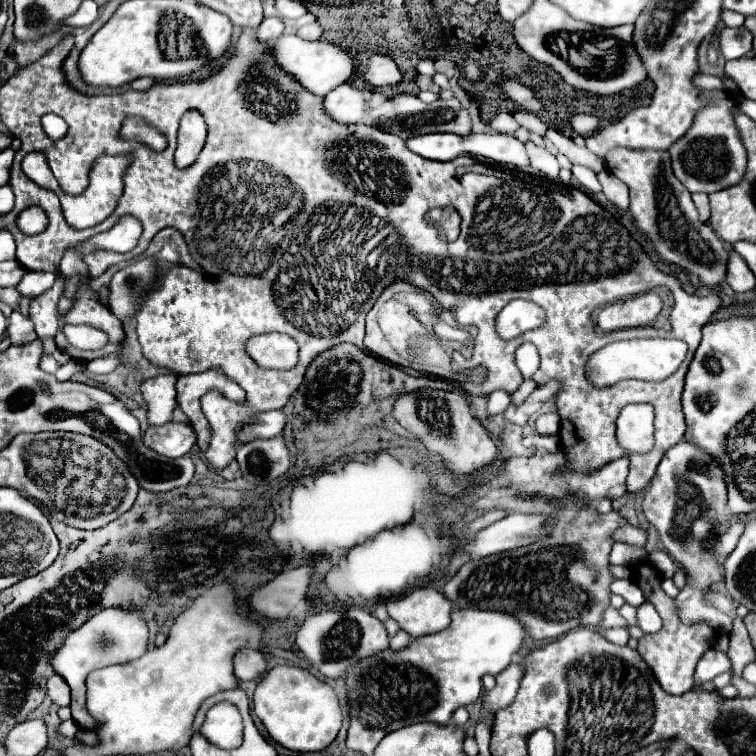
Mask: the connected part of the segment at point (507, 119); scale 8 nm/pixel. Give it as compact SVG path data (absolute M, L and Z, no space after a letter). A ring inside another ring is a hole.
M497 114L493 120L489 120L487 126L493 132L503 132L503 134L513 134L519 128L519 124L513 120L511 114Z

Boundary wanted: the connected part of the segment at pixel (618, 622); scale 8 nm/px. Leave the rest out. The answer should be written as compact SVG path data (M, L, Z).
M609 606L603 614L603 620L601 620L601 628L611 628L611 626L627 626L627 620L619 614L619 610L615 610L613 606Z

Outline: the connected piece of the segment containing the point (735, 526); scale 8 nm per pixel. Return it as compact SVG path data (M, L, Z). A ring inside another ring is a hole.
M733 520L733 522L731 522L731 528L713 542L713 550L715 550L719 556L731 554L731 552L735 550L735 546L737 546L739 538L743 536L743 530L745 530L743 522L741 522L741 520Z

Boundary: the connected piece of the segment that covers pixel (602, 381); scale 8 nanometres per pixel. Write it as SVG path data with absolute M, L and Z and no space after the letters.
M623 340L611 342L595 352L587 366L587 376L595 386L611 386L619 380L665 380L685 358L685 342L681 340Z

